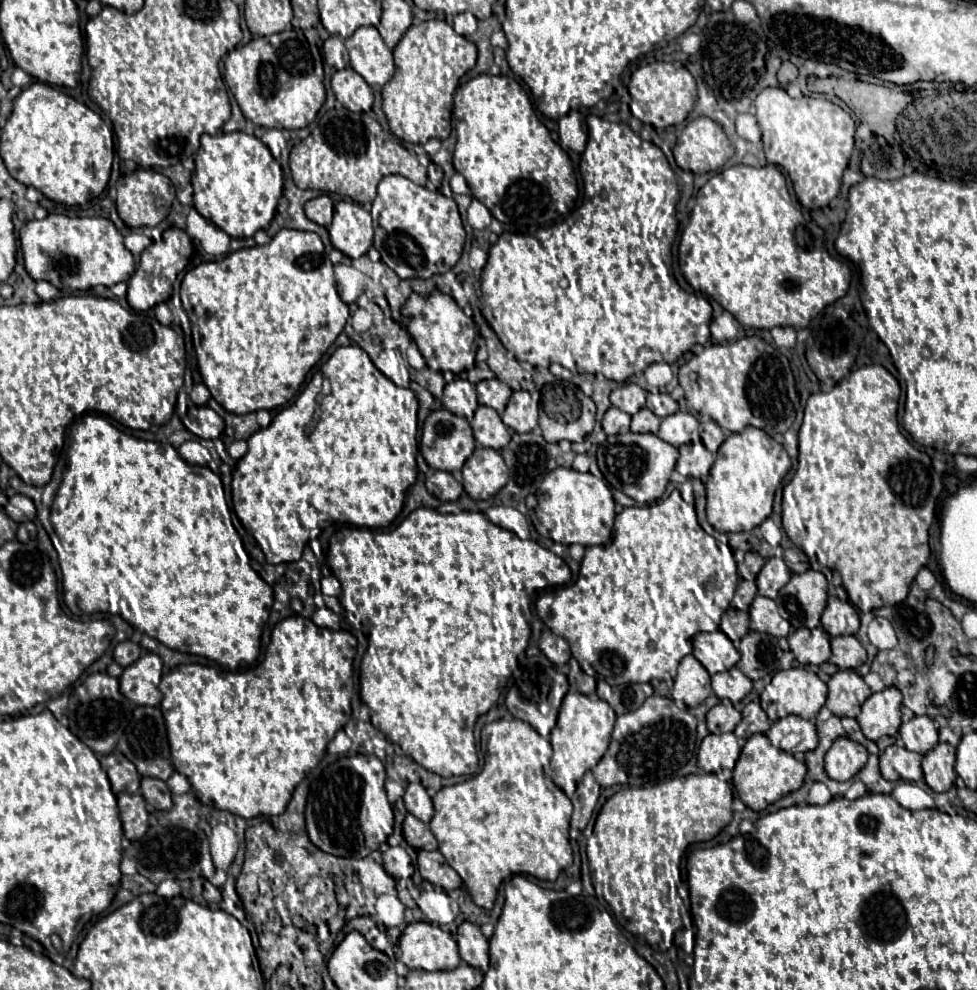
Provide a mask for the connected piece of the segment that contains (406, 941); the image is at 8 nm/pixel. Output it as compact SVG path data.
M410 923L398 941L400 961L410 969L442 971L460 965L454 937L432 923Z

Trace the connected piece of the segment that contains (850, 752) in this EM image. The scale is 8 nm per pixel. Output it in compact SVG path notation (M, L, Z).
M838 737L828 749L824 757L824 765L830 779L848 781L866 765L866 759L868 759L868 751L860 743L848 737Z

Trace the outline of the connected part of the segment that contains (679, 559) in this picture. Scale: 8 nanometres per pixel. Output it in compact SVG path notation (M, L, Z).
M674 469L671 482L681 482L682 493L674 489L666 499L652 503L652 505L634 505L634 507L626 507L620 515L616 515L614 521L614 533L610 543L606 545L598 545L598 547L586 547L586 555L582 559L580 565L580 575L578 581L572 585L564 585L564 587L550 587L546 589L546 593L536 601L536 611L538 617L544 621L544 625L548 629L552 629L556 635L564 637L568 643L572 643L572 647L578 651L580 657L584 657L598 673L600 679L608 681L610 685L624 685L624 683L648 683L652 679L660 679L660 681L672 681L676 677L676 669L678 663L684 655L692 653L692 637L696 633L702 631L716 631L720 625L720 617L722 613L730 607L730 601L734 597L736 585L738 585L738 573L736 573L736 561L732 551L732 561L724 563L722 559L723 548L712 535L708 535L704 529L700 529L698 524L694 495L692 488L692 477L686 477L678 473Z

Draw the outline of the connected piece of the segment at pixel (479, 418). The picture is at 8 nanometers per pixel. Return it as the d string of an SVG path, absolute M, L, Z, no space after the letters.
M480 405L476 409L470 425L474 429L476 443L482 447L490 447L490 449L500 451L502 447L508 445L508 441L512 437L512 431L502 423L500 415L492 407Z

